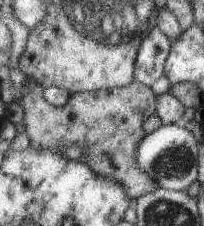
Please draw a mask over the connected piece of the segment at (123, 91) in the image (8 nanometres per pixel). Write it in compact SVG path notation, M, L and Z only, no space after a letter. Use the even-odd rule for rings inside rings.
M37 80L35 90L22 85L20 105L24 109L24 124L30 145L36 149L63 151L70 145L84 147L84 155L90 167L101 176L118 180L134 201L146 192L161 186L142 170L137 162L137 149L145 139L143 123L156 114L158 94L151 86L134 80L130 85L73 94L64 107L53 106L43 94L44 87Z

